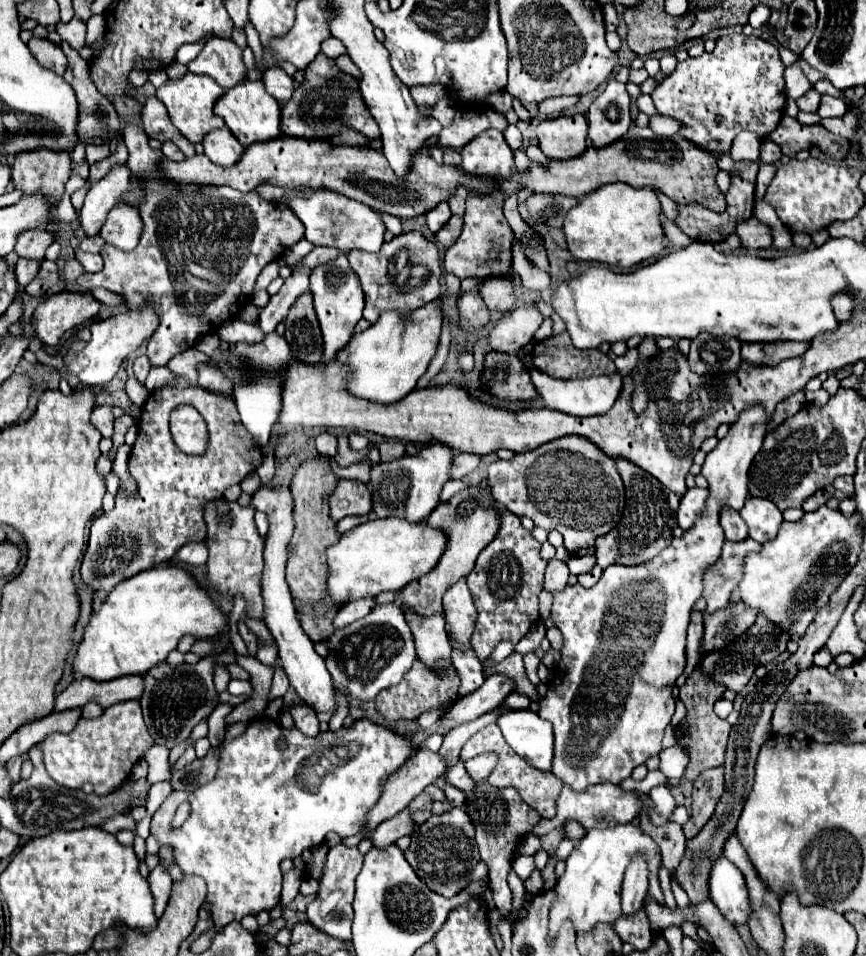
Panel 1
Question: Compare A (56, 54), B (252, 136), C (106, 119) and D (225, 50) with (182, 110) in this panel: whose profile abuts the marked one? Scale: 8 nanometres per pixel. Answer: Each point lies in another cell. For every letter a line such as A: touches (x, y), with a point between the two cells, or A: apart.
A: apart
B: touches (215, 113)
C: apart
D: touches (210, 77)

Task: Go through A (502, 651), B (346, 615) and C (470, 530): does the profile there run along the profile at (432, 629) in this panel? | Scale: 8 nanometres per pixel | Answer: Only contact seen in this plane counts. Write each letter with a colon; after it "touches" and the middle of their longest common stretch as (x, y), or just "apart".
A: apart
B: apart
C: touches (421, 614)

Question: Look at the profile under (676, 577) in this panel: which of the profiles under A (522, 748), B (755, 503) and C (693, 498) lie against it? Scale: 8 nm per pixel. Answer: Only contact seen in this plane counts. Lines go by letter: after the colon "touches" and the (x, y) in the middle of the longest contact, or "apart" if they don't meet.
A: touches (553, 737)
B: touches (744, 502)
C: touches (700, 512)

